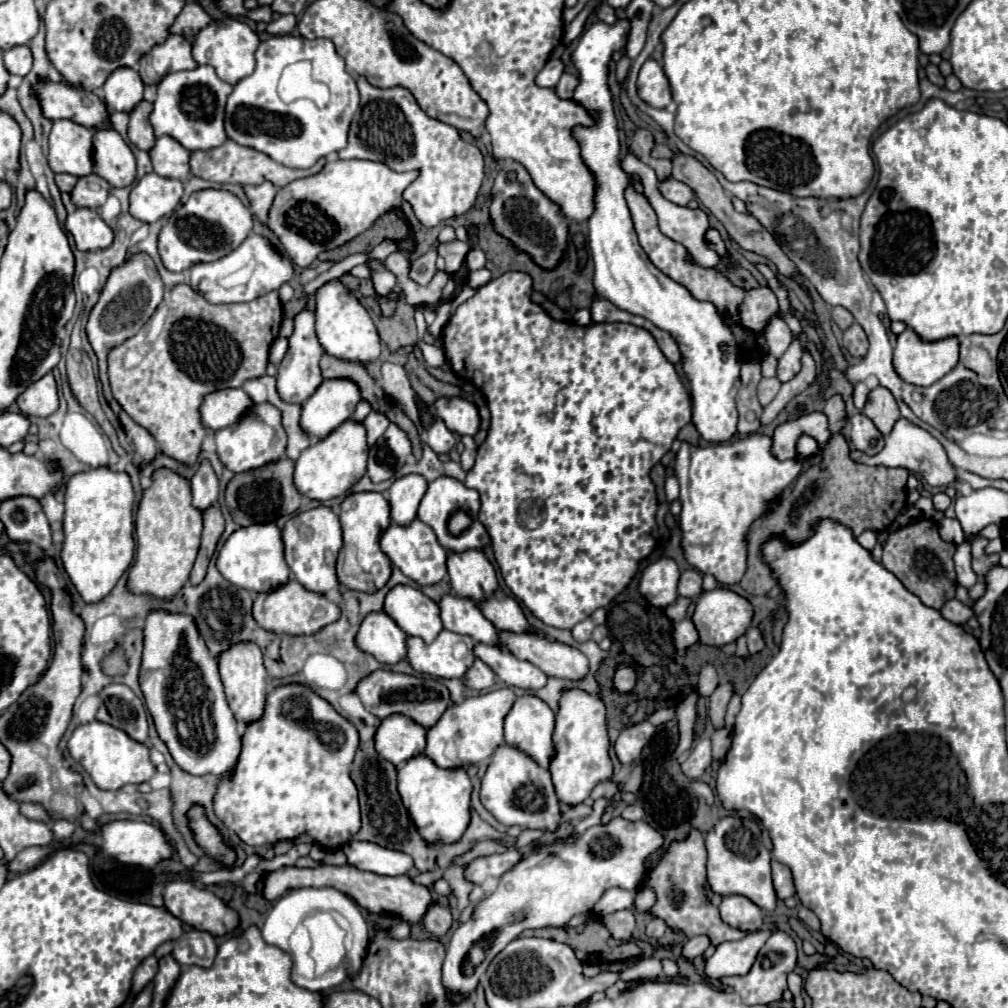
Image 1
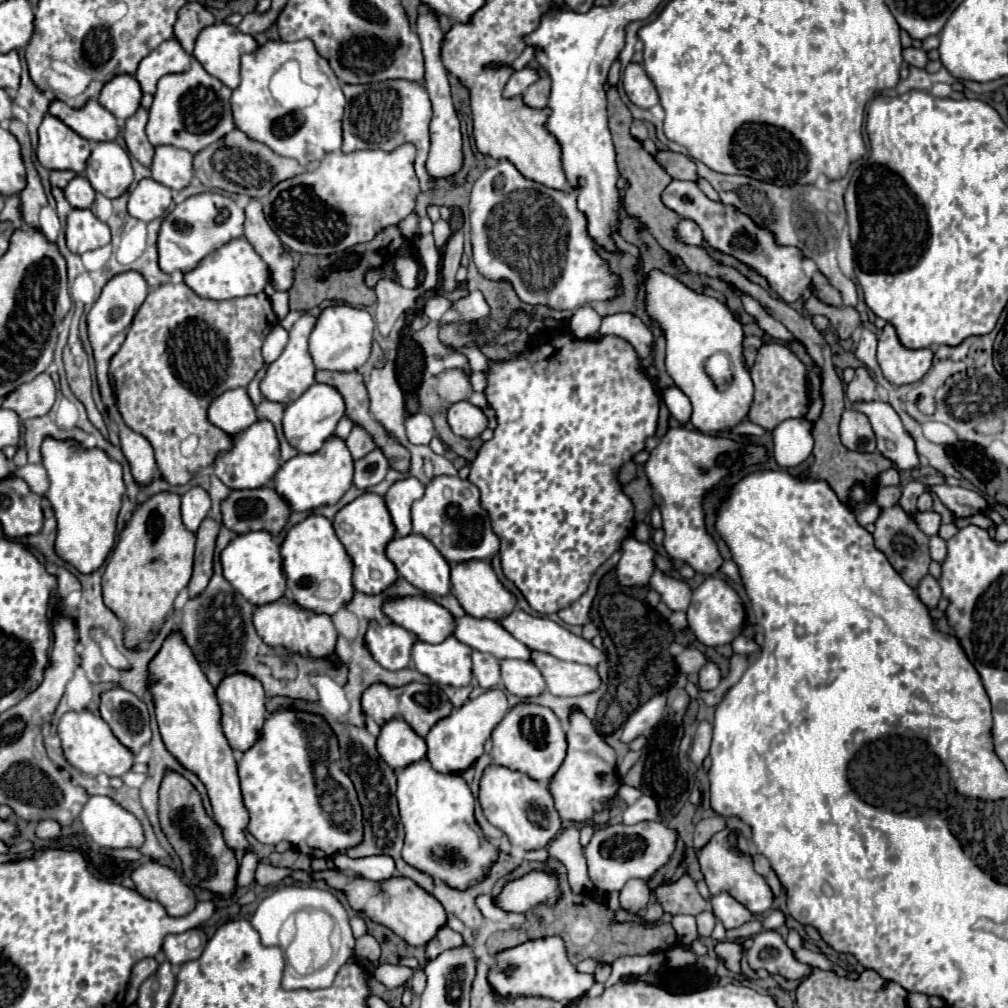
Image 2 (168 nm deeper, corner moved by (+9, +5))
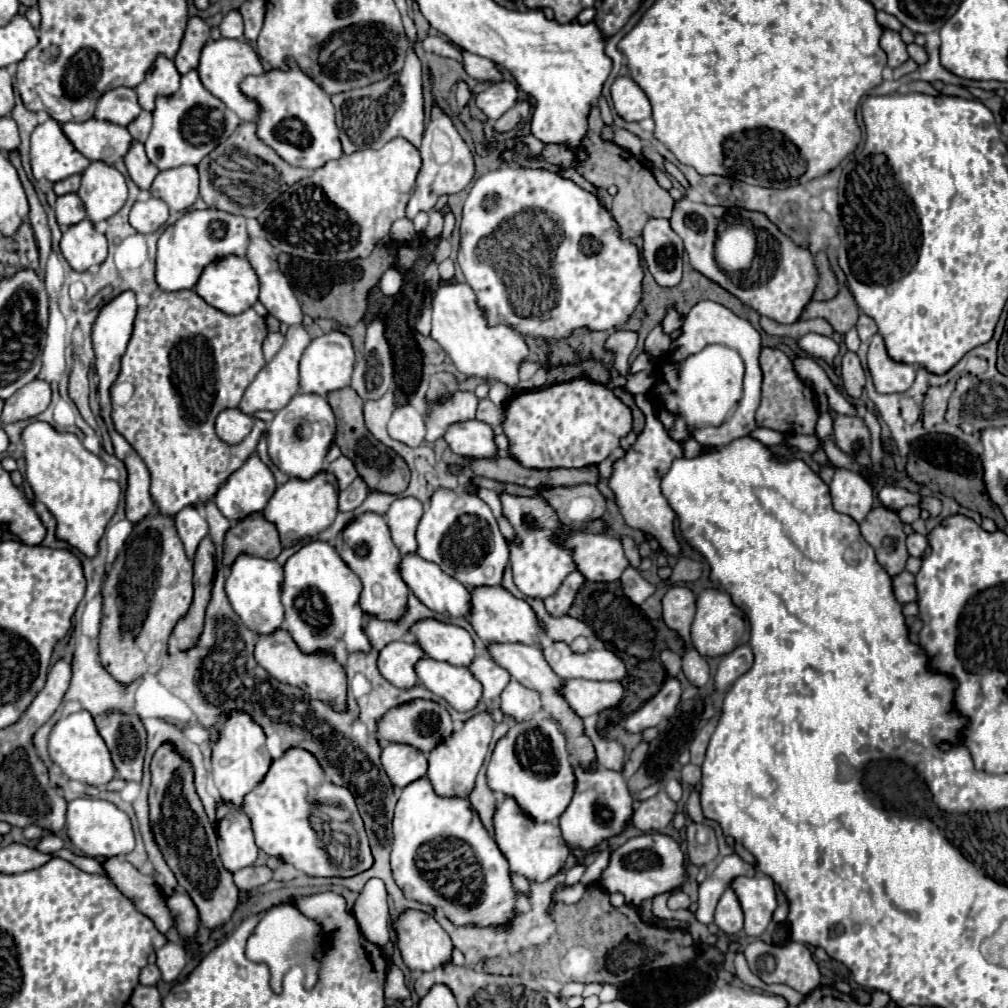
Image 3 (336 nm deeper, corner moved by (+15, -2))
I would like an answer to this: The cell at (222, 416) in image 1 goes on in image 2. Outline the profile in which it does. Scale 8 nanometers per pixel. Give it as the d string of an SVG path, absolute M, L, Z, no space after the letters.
M243 387L229 389L215 397L209 405L207 417L213 425L217 425L229 435L239 433L257 421L255 405L251 403L247 389Z

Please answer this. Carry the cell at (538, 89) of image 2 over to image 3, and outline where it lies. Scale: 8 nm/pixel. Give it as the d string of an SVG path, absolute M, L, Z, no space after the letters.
M519 102L519 104L515 104L513 108L509 108L509 110L493 124L493 128L495 128L497 132L509 132L509 130L513 130L519 122L523 122L527 116L529 116L529 104L527 104L527 102Z

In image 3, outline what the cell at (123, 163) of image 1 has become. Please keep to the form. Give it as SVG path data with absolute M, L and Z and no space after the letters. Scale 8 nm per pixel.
M91 162L91 166L83 172L77 194L85 204L89 220L97 224L123 208L127 200L127 184L119 170L109 168L107 164Z

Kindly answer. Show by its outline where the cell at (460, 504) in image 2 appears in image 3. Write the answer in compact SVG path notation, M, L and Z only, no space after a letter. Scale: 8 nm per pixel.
M439 488L427 508L425 514L419 522L417 528L417 542L419 542L419 550L417 554L429 562L435 562L445 574L453 576L455 580L459 580L463 586L467 588L479 588L479 586L501 586L501 578L503 572L509 564L509 544L503 538L503 534L499 532L497 520L491 514L491 508L477 496L469 496L467 492L453 492L447 488Z

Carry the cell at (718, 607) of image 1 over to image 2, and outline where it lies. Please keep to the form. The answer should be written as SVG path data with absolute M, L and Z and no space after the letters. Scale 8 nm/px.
M707 577L693 591L693 599L691 599L691 605L687 609L687 621L689 621L689 629L695 633L695 637L703 645L709 645L709 647L727 645L743 629L745 609L743 609L743 603L741 603L741 597L737 595L737 591L733 591L723 579Z

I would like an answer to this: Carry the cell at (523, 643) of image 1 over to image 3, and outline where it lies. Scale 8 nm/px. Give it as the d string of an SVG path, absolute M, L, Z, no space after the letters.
M581 678L565 682L565 696L569 696L569 704L573 704L573 710L581 718L599 714L605 708L615 708L623 692L621 682L591 682Z

